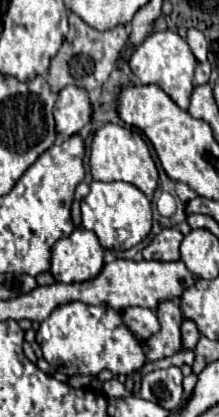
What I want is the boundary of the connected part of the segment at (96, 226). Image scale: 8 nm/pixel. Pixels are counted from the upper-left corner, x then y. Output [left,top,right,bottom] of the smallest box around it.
[81,181,152,251]

